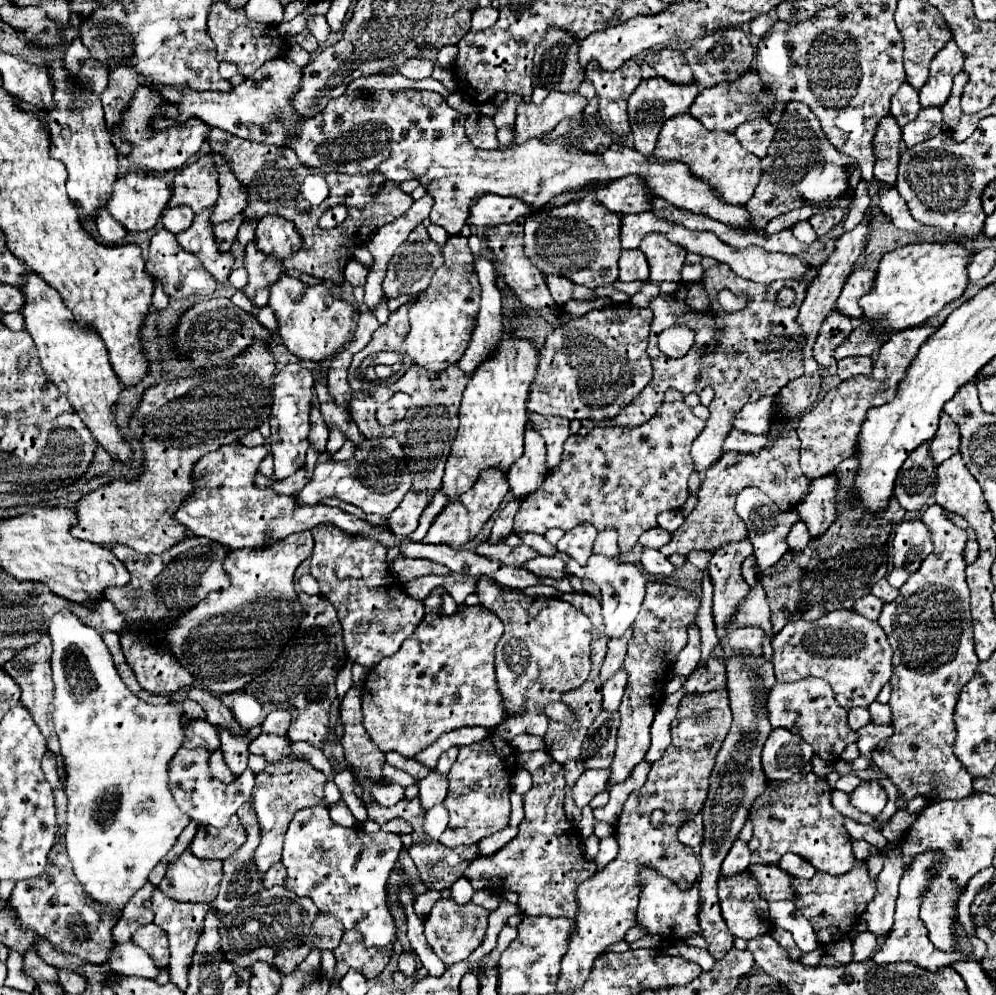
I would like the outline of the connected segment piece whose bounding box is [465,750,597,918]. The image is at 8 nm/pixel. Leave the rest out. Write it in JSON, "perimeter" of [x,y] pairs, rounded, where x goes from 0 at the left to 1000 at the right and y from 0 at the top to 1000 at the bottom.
{"perimeter":[[[537,754],[537,756],[529,756],[529,758],[521,758],[519,760],[523,764],[523,772],[531,774],[535,780],[535,792],[527,798],[525,806],[527,806],[527,824],[521,828],[521,838],[501,856],[497,856],[495,860],[481,860],[477,862],[471,872],[467,874],[467,880],[475,886],[477,894],[487,894],[493,892],[495,896],[519,896],[521,898],[521,913],[525,919],[529,921],[567,921],[567,923],[575,923],[579,917],[579,903],[577,903],[577,894],[579,890],[593,882],[599,876],[599,870],[595,866],[589,866],[585,862],[583,850],[575,850],[575,830],[571,830],[571,824],[567,822],[565,816],[565,772],[563,768],[559,768],[547,754]]]}

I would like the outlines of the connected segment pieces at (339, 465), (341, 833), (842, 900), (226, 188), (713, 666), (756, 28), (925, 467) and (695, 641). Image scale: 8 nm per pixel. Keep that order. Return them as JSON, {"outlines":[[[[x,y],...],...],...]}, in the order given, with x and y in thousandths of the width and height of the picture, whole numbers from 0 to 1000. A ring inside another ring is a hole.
{"outlines":[[[[366,442],[364,448],[358,450],[354,462],[346,464],[322,464],[316,468],[314,482],[296,498],[298,507],[320,507],[330,498],[336,498],[344,505],[356,507],[358,511],[366,513],[368,517],[391,517],[395,515],[405,498],[411,494],[413,478],[407,470],[407,456],[399,442]]],[[[326,808],[300,814],[294,820],[290,834],[286,838],[286,852],[284,852],[284,868],[288,872],[288,892],[298,896],[298,901],[310,901],[322,919],[338,921],[346,935],[360,935],[368,953],[387,953],[399,945],[399,929],[395,925],[393,913],[389,909],[389,884],[391,876],[397,872],[399,858],[405,846],[401,838],[391,836],[374,836],[368,838],[364,832],[344,832],[336,828],[330,820]]],[[[858,864],[856,872],[844,880],[836,880],[830,876],[820,876],[814,884],[794,884],[796,888],[796,909],[800,909],[800,915],[814,927],[818,939],[824,943],[824,949],[830,951],[834,947],[840,947],[842,943],[852,941],[856,935],[856,929],[866,921],[870,915],[870,909],[881,898],[881,882],[872,880],[870,866]]],[[[216,155],[216,161],[218,161],[218,171],[220,171],[220,201],[210,221],[212,227],[232,221],[236,215],[244,213],[244,209],[248,207],[248,195],[238,183],[238,179],[234,177],[234,173],[226,167],[220,155]]],[[[714,657],[712,665],[708,671],[702,671],[698,673],[690,685],[686,687],[686,693],[688,693],[688,699],[694,699],[694,697],[708,697],[708,695],[716,695],[720,691],[726,691],[730,689],[730,677],[728,677],[728,667],[726,665],[720,665]]],[[[768,14],[768,16],[760,16],[760,20],[754,20],[752,28],[754,28],[754,34],[766,36],[766,34],[770,34],[774,30],[774,26],[776,26],[776,20],[774,20],[772,14]]],[[[925,446],[907,464],[907,468],[901,476],[901,482],[899,482],[899,494],[897,496],[909,513],[923,513],[933,503],[933,498],[937,494],[939,494],[939,462],[933,458],[931,446]]],[[[692,627],[692,629],[690,629],[690,647],[686,649],[686,653],[680,657],[680,661],[678,661],[678,665],[676,665],[678,677],[692,679],[692,677],[700,671],[700,665],[702,665],[702,659],[704,659],[702,641],[704,641],[704,639],[702,639],[700,627]]]]}

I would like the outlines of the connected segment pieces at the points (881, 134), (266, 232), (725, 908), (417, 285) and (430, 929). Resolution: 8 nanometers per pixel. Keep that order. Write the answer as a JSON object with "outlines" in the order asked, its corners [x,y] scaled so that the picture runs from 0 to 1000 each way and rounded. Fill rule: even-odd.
{"outlines":[[[[893,115],[889,117],[889,121],[885,121],[885,125],[881,125],[881,133],[877,139],[879,179],[889,185],[899,185],[903,165],[903,143],[905,143],[905,129]]],[[[264,217],[256,231],[258,251],[266,253],[270,261],[286,263],[302,251],[302,235],[296,233],[294,223],[280,217]]],[[[744,876],[734,882],[722,882],[722,905],[724,905],[724,917],[730,933],[736,941],[754,945],[758,941],[770,939],[774,935],[774,925],[770,917],[770,907],[760,896],[760,886],[750,880],[750,876]]],[[[421,225],[413,235],[411,239],[399,249],[399,253],[395,255],[393,263],[391,263],[391,269],[389,269],[389,277],[385,281],[385,293],[389,299],[397,299],[401,295],[411,295],[411,297],[417,297],[419,293],[425,293],[431,283],[433,283],[433,277],[437,275],[437,271],[445,265],[445,255],[443,255],[443,247],[437,245],[431,235],[429,235],[429,229],[425,225]]],[[[443,903],[427,923],[429,947],[445,969],[453,971],[457,967],[463,967],[485,947],[485,941],[489,937],[489,921],[491,917],[485,911],[477,911],[475,907],[459,909],[451,903]]]]}

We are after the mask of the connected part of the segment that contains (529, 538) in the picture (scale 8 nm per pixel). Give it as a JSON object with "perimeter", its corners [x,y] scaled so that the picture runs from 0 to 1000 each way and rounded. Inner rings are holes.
{"perimeter":[[[527,535],[527,537],[519,537],[521,541],[523,541],[523,547],[527,547],[527,549],[533,549],[533,551],[537,551],[541,557],[547,557],[547,559],[551,559],[553,555],[557,555],[557,549],[553,549],[545,539],[541,539],[541,537],[535,537],[535,535]]]}

